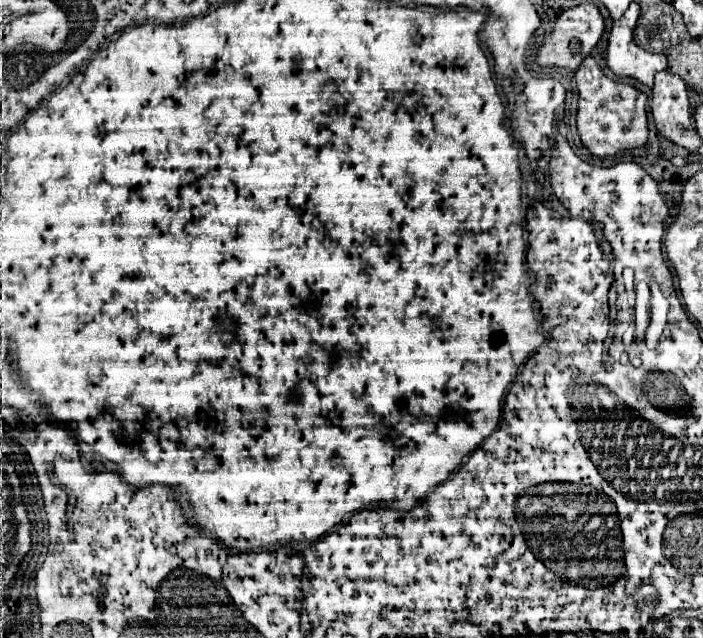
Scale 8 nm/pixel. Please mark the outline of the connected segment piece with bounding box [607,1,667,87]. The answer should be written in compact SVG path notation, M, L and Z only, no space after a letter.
M633 1L625 15L613 23L607 47L607 67L617 77L635 77L645 85L653 85L655 71L667 69L663 53L649 53L633 39L633 29L639 19L639 5Z

